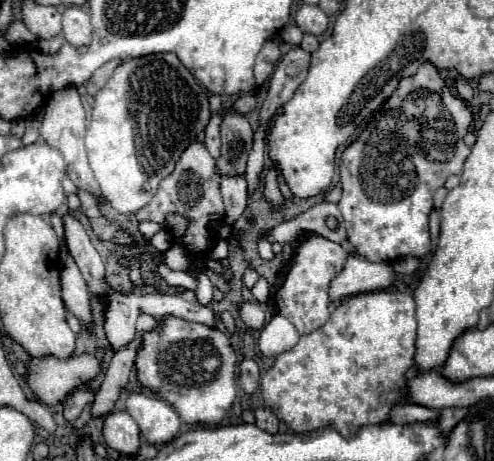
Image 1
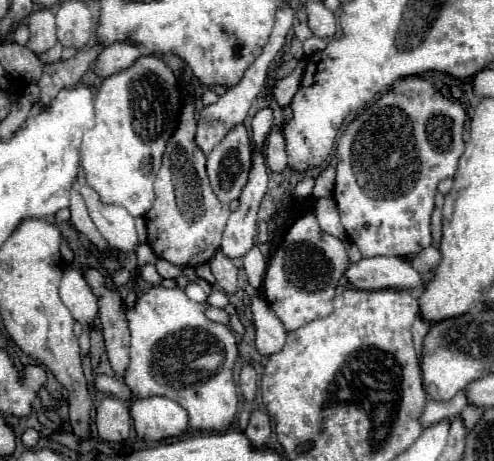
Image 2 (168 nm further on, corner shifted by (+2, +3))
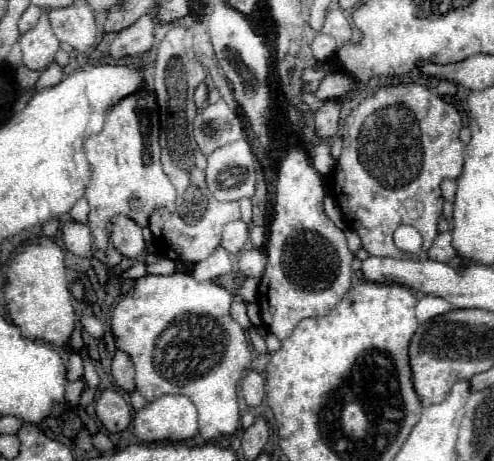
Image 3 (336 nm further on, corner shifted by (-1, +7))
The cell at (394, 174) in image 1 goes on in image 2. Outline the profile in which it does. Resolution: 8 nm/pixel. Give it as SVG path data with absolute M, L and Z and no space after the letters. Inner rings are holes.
M408 76L398 80L380 100L366 108L340 136L336 148L338 164L334 200L338 204L340 218L348 236L364 258L398 256L410 260L420 250L430 246L430 214L434 210L436 186L440 180L452 178L456 172L458 160L464 152L464 122L466 110L458 100L442 96L424 76ZM392 108L400 108L408 118L398 120L398 110Z

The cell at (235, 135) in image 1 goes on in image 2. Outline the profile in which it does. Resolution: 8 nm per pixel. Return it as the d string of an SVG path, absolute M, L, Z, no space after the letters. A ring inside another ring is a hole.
M244 124L232 128L226 138L208 154L206 170L214 194L222 202L236 200L250 170L250 136Z

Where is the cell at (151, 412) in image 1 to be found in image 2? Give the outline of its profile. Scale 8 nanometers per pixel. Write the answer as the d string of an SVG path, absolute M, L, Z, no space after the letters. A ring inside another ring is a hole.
M164 396L134 398L130 404L130 416L136 434L148 442L180 436L188 426L186 410Z

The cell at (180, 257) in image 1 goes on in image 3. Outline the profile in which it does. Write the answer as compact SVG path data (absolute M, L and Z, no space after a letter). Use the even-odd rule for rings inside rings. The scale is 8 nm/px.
M161 258L157 264L147 264L149 274L173 274L175 272L175 262L169 258Z

